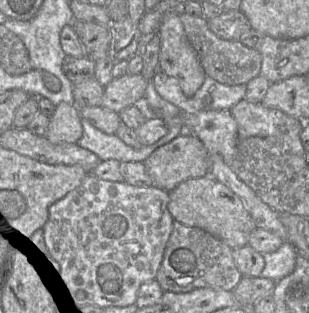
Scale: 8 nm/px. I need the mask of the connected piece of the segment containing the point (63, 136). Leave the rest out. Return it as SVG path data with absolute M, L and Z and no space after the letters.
M61 102L50 117L45 138L53 144L76 144L83 134L81 120L79 108L75 104Z

